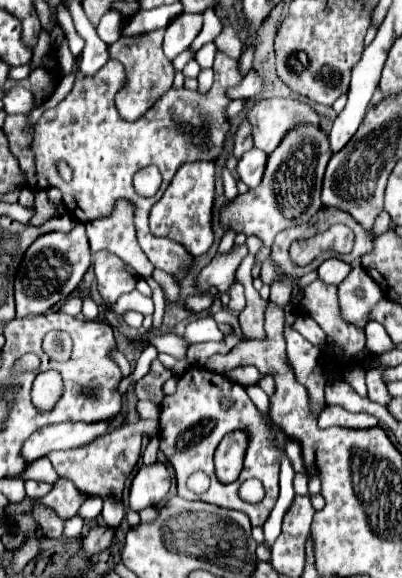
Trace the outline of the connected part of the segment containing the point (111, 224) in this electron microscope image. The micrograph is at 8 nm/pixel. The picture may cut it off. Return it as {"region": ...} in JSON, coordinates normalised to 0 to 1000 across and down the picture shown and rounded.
{"region":[[[294,346],[279,370],[214,384],[214,401],[229,436],[269,433],[299,443],[353,481],[368,481],[383,462],[353,445],[346,422],[336,422],[338,398],[331,384],[333,358],[318,346]]]}

